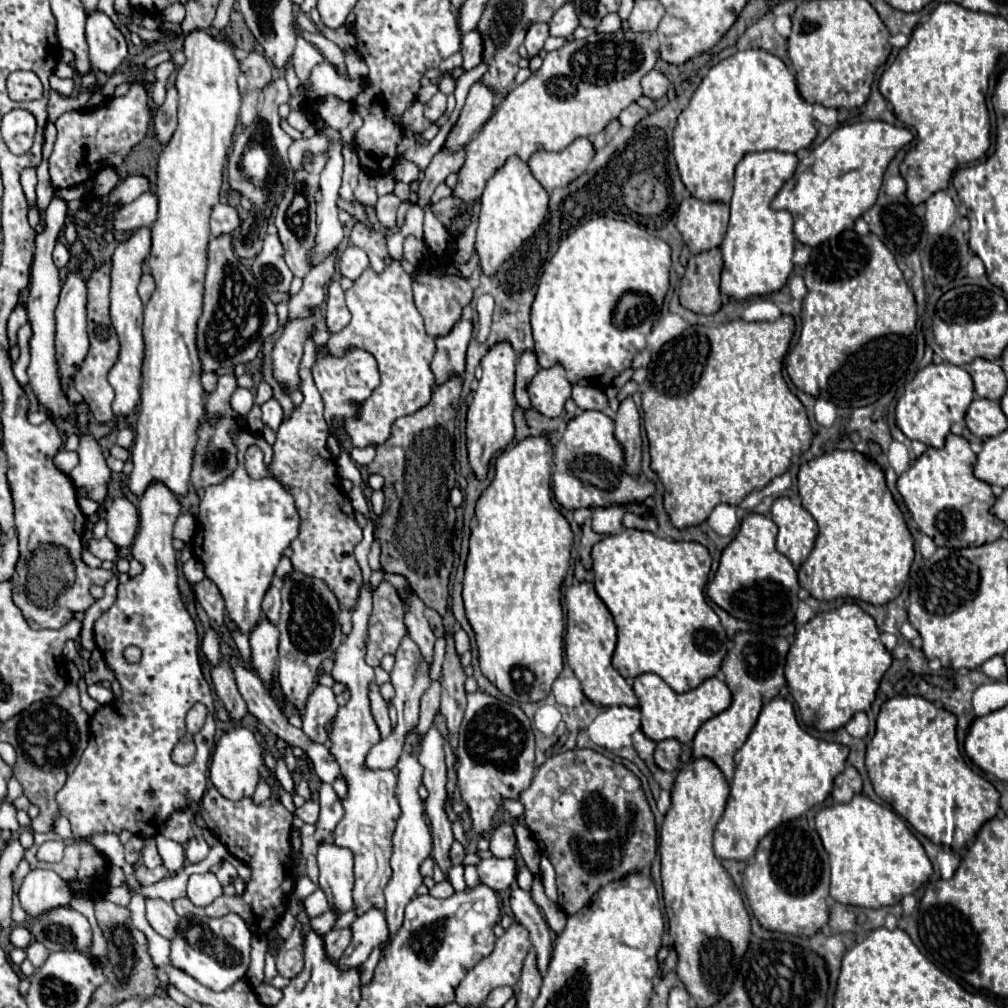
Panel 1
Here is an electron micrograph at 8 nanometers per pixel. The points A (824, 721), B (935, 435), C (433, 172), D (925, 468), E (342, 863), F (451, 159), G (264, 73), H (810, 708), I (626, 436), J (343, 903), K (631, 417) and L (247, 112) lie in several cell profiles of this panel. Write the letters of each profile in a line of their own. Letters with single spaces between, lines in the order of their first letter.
A H
B
C F
D
E J
G L
I K

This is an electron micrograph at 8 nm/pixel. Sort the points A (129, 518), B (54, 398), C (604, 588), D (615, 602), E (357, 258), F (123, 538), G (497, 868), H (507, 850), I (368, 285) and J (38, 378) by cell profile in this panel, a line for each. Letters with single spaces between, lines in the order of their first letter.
A F
B J
C D
E
G
H
I

